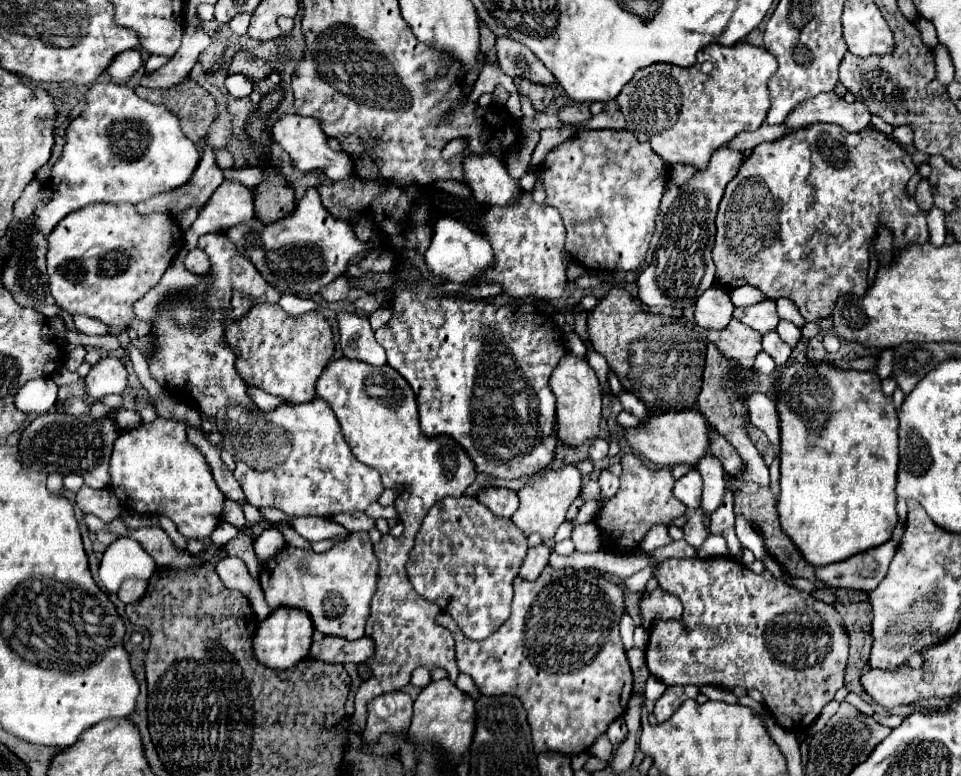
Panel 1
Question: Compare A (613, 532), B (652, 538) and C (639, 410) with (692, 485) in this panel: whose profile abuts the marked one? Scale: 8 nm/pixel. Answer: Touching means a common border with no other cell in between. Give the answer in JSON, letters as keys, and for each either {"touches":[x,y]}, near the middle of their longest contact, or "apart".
{"A":{"touches":[677,497]},"B":"apart","C":"apart"}

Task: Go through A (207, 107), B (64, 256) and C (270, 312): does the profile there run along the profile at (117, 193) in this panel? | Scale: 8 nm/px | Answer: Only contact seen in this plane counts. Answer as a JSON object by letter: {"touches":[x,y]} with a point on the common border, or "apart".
{"A":{"touches":[171,113]},"B":{"touches":[84,207]},"C":"apart"}

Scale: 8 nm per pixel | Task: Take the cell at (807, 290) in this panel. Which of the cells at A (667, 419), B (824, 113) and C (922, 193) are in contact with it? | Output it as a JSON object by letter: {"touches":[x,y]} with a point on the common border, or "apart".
{"A":"apart","B":{"touches":[831,123]},"C":{"touches":[918,205]}}

